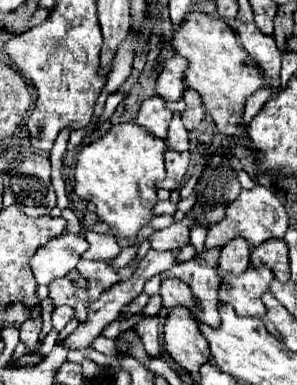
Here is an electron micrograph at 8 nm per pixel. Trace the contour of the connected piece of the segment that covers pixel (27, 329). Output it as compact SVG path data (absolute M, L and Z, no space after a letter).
M30 319L22 325L20 329L20 341L28 347L28 349L34 349L36 347L36 339L42 331L42 319Z

